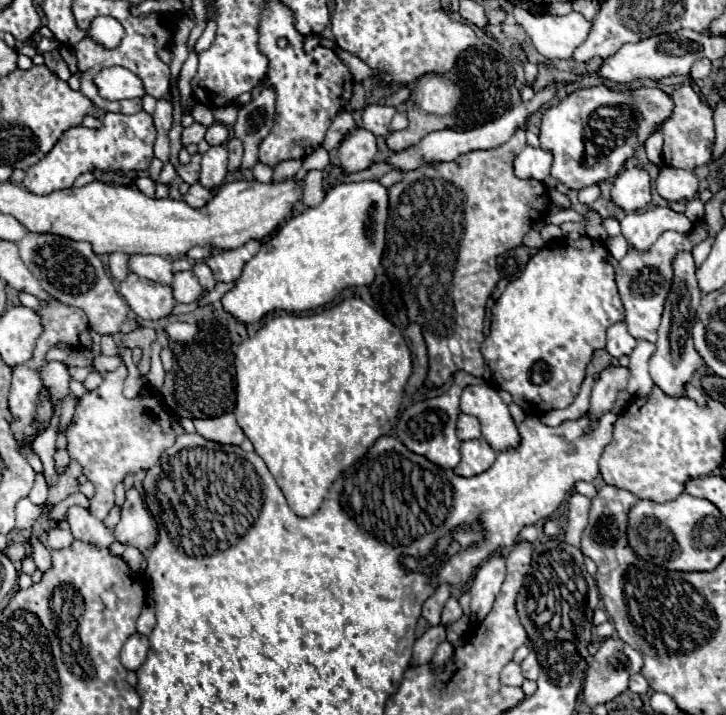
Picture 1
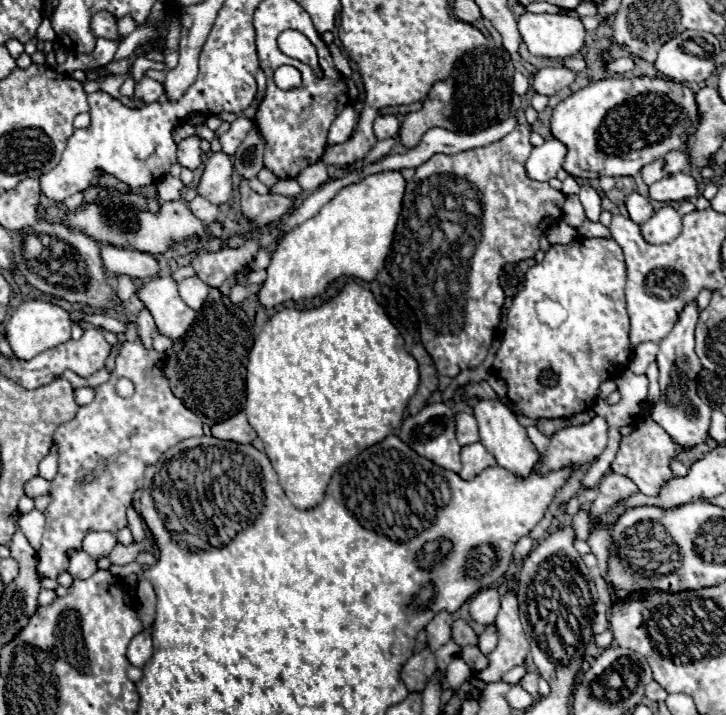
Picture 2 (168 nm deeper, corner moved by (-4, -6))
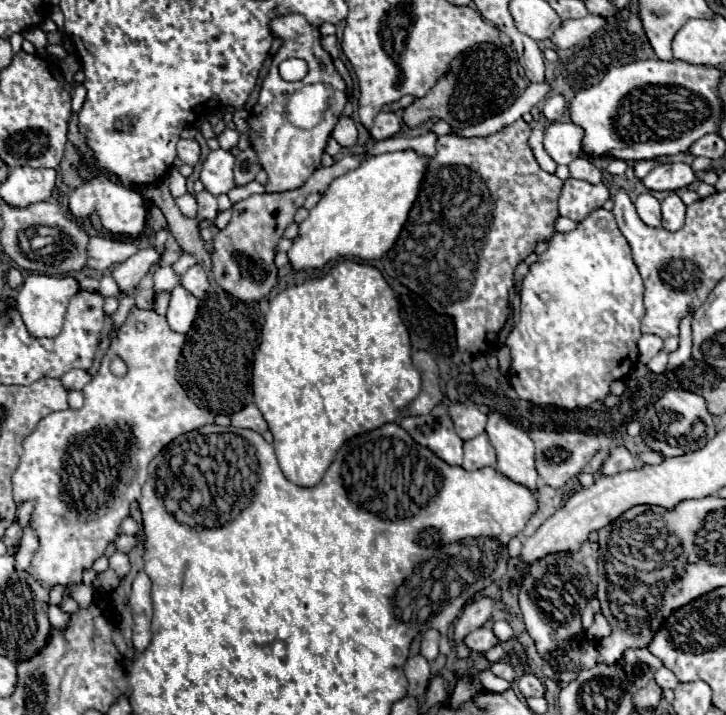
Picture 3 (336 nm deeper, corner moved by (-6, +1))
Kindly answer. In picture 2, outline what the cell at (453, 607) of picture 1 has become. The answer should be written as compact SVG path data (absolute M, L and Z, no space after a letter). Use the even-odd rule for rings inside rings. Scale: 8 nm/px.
M456 620L452 624L452 640L464 648L464 646L478 646L478 636L476 632L464 622L464 620Z

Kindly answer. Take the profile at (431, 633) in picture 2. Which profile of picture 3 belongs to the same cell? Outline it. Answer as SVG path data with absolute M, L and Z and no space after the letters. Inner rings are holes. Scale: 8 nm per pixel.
M428 629L422 637L422 647L420 647L420 653L428 659L428 661L434 661L436 655L438 655L438 643L440 643L440 633L436 629Z

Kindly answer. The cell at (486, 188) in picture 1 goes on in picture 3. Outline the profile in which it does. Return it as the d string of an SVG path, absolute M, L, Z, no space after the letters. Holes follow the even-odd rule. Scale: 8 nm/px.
M518 119L514 125L494 133L490 137L452 137L444 135L436 141L436 157L428 161L424 183L418 199L412 205L408 221L400 231L394 247L388 251L388 259L396 271L396 279L418 293L432 311L448 315L456 327L456 351L450 357L454 365L468 363L478 353L492 349L502 325L511 314L509 290L513 287L514 269L536 247L538 241L554 235L554 221L558 219L558 197L562 181L556 175L548 175L536 163L536 157L528 143L530 125Z

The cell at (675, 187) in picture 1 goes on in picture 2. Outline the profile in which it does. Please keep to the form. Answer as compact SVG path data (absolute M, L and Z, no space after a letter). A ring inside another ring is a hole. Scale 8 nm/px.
M686 172L666 176L664 180L658 180L656 184L650 186L650 198L658 202L672 202L672 200L676 202L676 200L692 198L696 194L698 194L698 184Z

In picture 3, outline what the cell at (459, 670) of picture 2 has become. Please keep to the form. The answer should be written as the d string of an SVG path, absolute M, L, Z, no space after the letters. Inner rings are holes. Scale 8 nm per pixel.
M482 597L482 599L472 601L472 603L468 603L468 605L464 607L462 617L458 619L458 623L456 623L456 627L454 627L456 655L459 659L466 659L470 651L462 645L462 637L464 637L466 633L470 633L472 629L482 627L482 625L490 619L492 609L494 609L494 599L490 599L490 597Z

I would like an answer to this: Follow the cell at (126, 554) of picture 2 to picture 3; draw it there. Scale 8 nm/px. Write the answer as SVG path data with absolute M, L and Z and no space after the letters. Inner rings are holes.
M114 551L114 555L110 557L110 567L118 573L118 577L122 579L128 571L130 571L130 559L126 553L122 551Z

